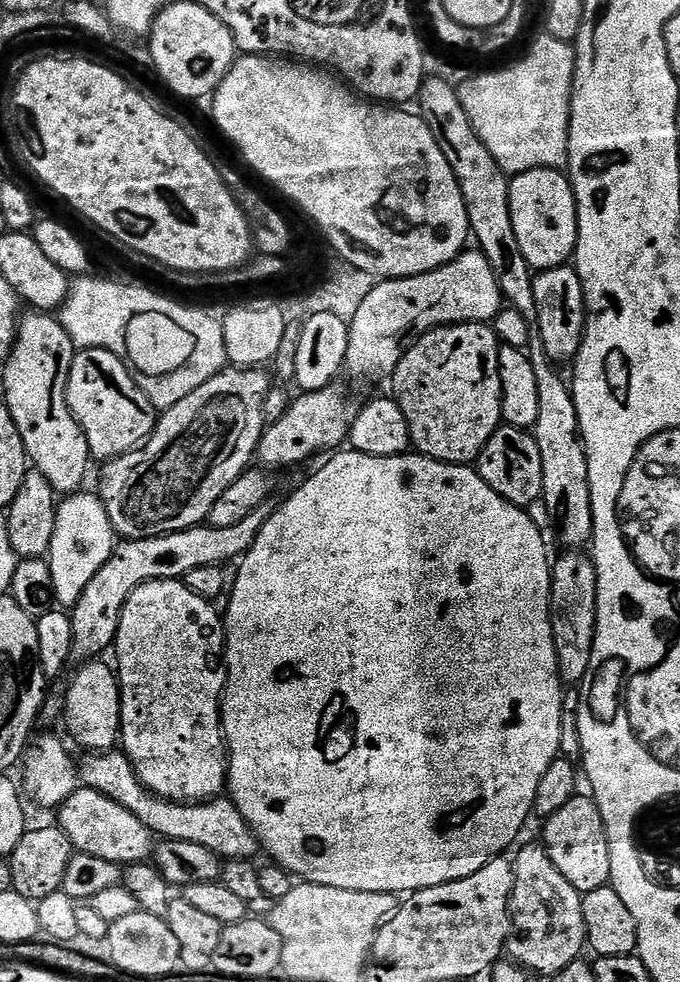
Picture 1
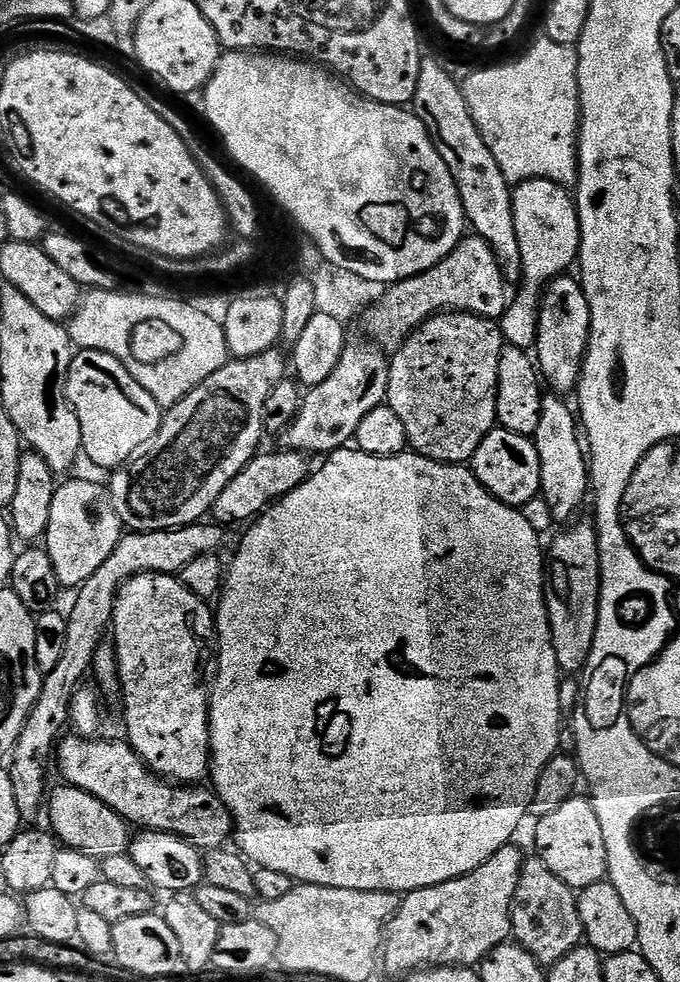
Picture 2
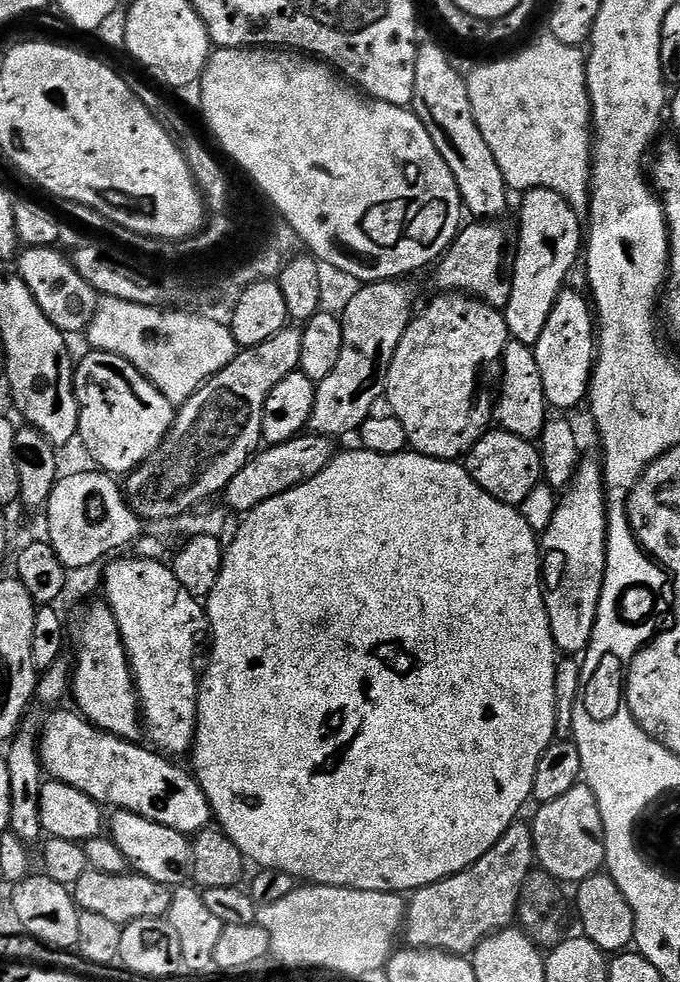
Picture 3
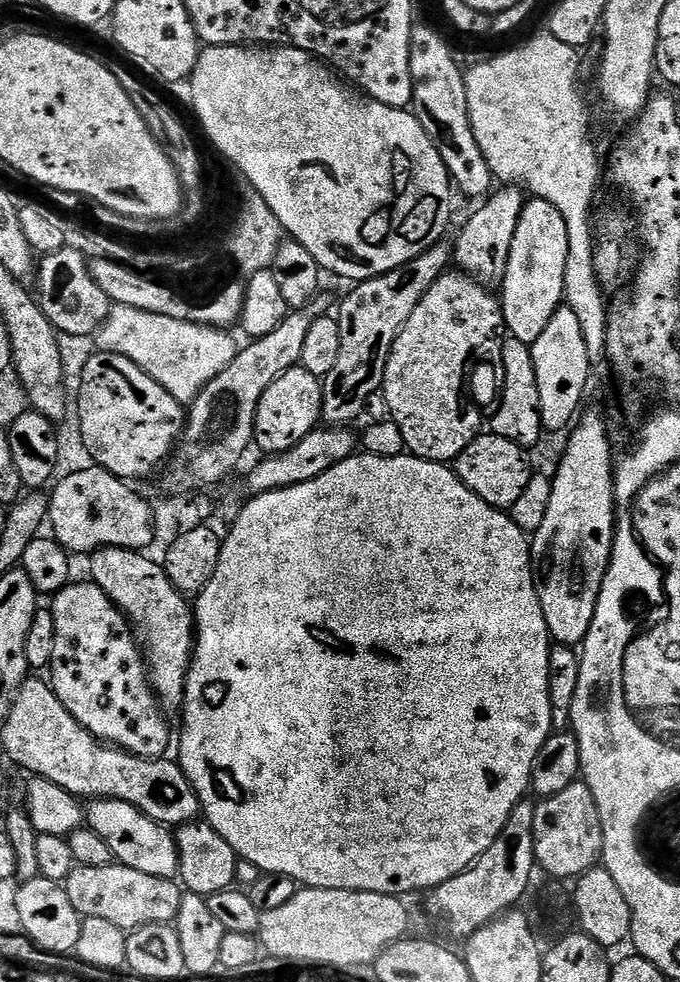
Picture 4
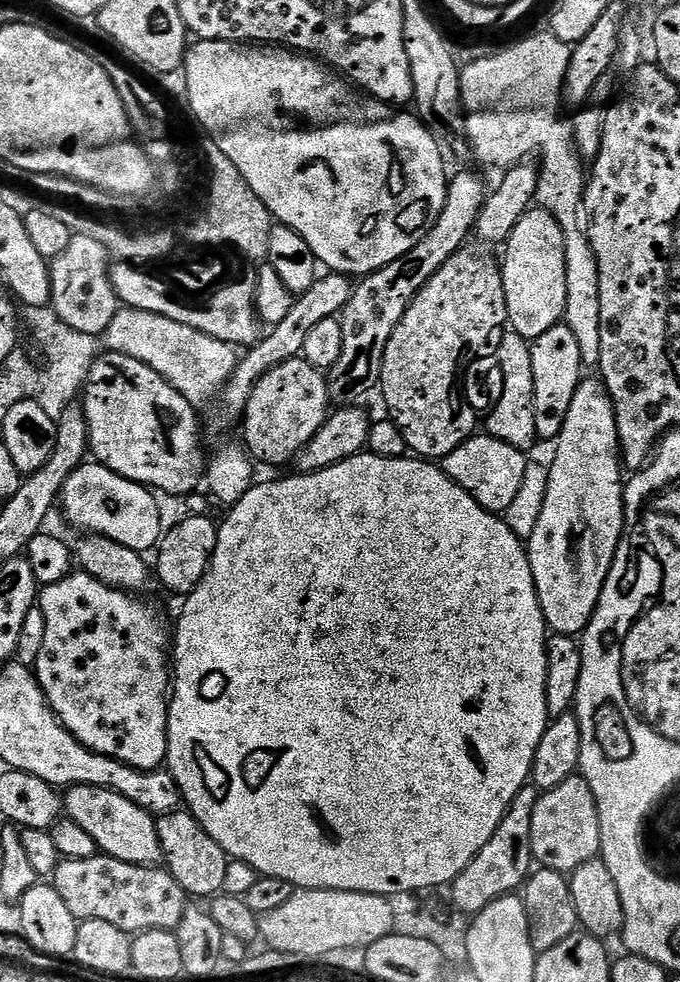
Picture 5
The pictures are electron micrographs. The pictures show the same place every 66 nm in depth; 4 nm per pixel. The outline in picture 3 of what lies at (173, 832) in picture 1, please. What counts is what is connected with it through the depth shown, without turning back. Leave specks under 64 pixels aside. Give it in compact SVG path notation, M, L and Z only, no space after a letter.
M71 711L54 713L43 721L40 730L40 763L53 781L68 784L101 806L109 804L109 809L133 812L158 822L158 826L185 834L203 832L213 823L208 799L191 771L183 772L178 765L171 764L176 762L167 755L151 747L143 748L143 743L111 736L85 720L79 711Z

